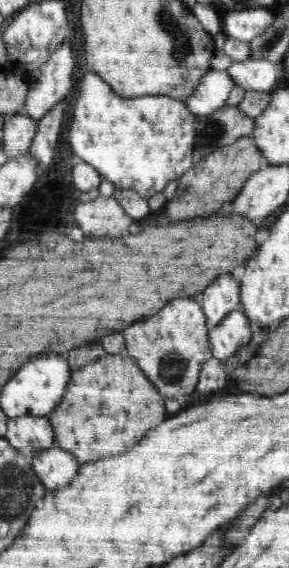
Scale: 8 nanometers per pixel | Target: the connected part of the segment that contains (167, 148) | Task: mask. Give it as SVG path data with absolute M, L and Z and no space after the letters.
M86 71L75 89L70 108L72 123L68 135L72 152L88 165L92 165L117 190L133 190L148 199L161 193L170 181L180 181L188 169L192 170L197 118L188 110L183 100L163 95L125 98L114 93L112 86L100 79L94 71Z

